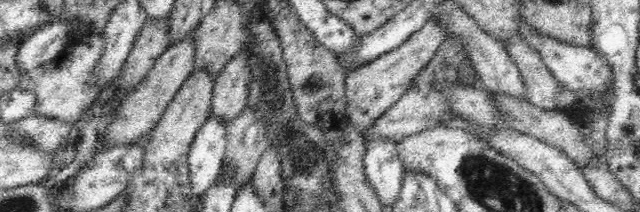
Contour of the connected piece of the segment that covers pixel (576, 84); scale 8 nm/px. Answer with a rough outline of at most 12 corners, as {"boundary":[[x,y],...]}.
{"boundary":[[531,30],[522,40],[567,90],[611,90],[613,69],[593,47]]}

